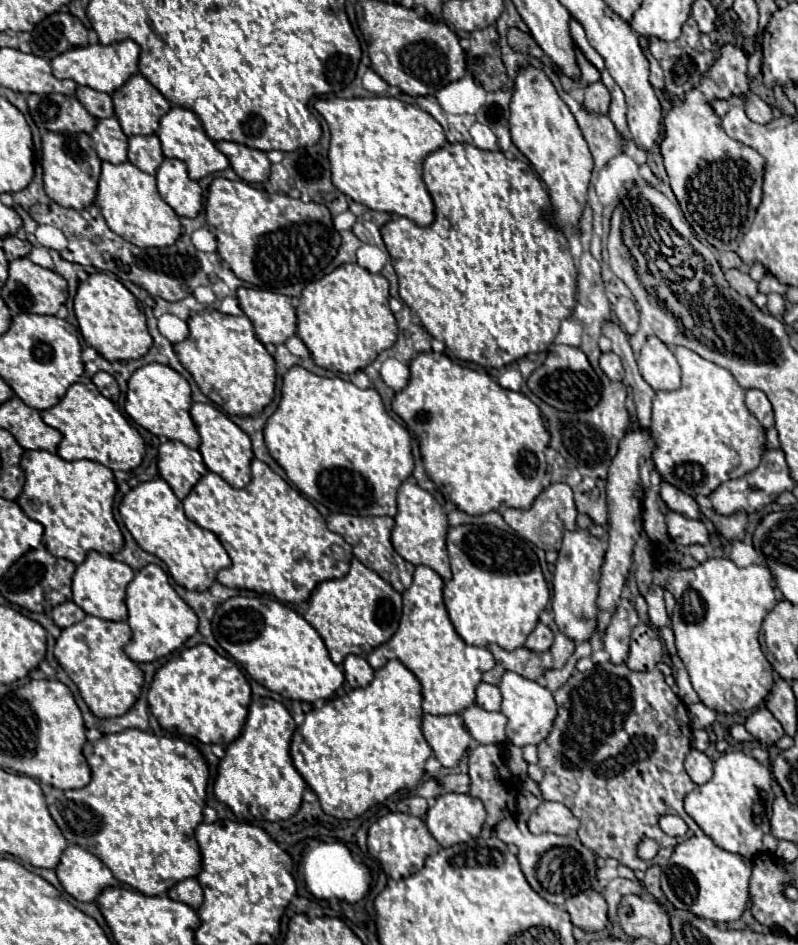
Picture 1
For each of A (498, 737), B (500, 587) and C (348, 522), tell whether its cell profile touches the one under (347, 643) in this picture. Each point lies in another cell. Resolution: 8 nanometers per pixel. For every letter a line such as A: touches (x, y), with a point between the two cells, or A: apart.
A: apart
B: apart
C: touches (378, 574)

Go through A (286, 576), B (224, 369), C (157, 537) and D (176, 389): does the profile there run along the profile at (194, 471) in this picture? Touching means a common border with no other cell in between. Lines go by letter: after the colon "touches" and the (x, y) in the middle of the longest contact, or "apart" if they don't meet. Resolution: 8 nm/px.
A: touches (194, 485)
B: apart
C: touches (170, 487)
D: touches (180, 441)

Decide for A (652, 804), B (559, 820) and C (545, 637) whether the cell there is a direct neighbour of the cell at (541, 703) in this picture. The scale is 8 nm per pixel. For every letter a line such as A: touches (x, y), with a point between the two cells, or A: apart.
A: touches (553, 720)
B: apart
C: apart

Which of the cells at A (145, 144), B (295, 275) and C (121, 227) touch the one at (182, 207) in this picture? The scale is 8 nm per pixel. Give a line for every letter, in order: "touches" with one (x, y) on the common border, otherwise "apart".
A: touches (159, 166)
B: touches (203, 201)
C: touches (163, 199)

